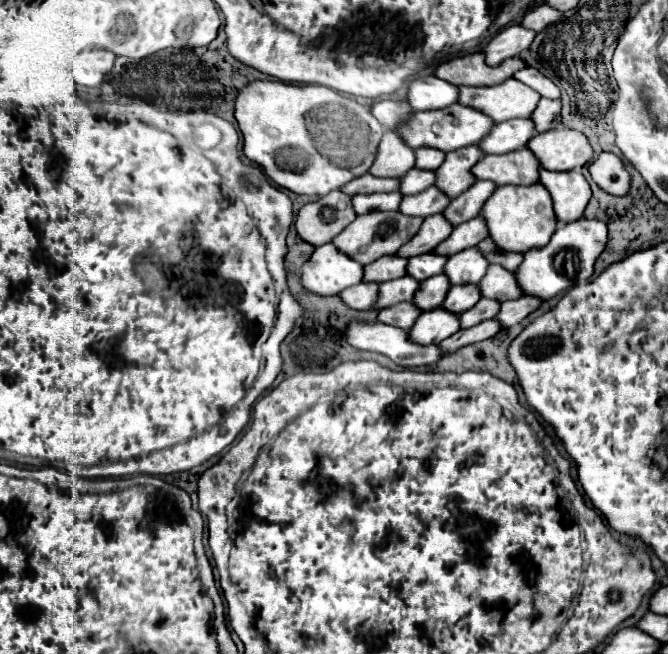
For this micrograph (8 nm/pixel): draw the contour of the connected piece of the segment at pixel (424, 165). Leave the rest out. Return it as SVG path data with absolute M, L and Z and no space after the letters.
M418 148L416 150L416 168L422 168L422 170L436 170L442 162L444 162L444 152L436 150L436 148Z

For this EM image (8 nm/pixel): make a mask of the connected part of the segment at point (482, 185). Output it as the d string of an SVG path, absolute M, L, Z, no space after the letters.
M478 180L472 188L468 188L468 192L464 192L452 200L452 204L444 210L444 216L454 226L476 218L482 212L484 202L490 198L490 194L494 190L496 190L496 184L492 180Z

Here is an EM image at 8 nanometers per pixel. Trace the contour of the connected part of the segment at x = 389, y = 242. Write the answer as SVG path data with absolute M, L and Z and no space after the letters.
M376 210L376 212L360 214L348 228L344 228L332 240L332 244L336 244L336 248L340 248L342 252L348 252L348 256L352 256L354 260L360 260L362 264L370 264L386 254L396 254L408 240L416 236L422 222L424 218L420 216L406 216L402 212L378 212Z

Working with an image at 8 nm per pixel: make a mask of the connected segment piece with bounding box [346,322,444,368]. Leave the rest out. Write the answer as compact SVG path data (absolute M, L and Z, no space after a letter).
M352 322L346 336L348 336L348 342L354 348L380 352L380 354L388 356L392 362L396 362L398 366L404 366L404 368L430 366L430 364L436 364L444 356L440 344L428 344L428 346L416 344L416 342L410 340L410 332L408 330L402 330L402 328L396 328L396 326L388 326L388 324L382 324L382 322Z

